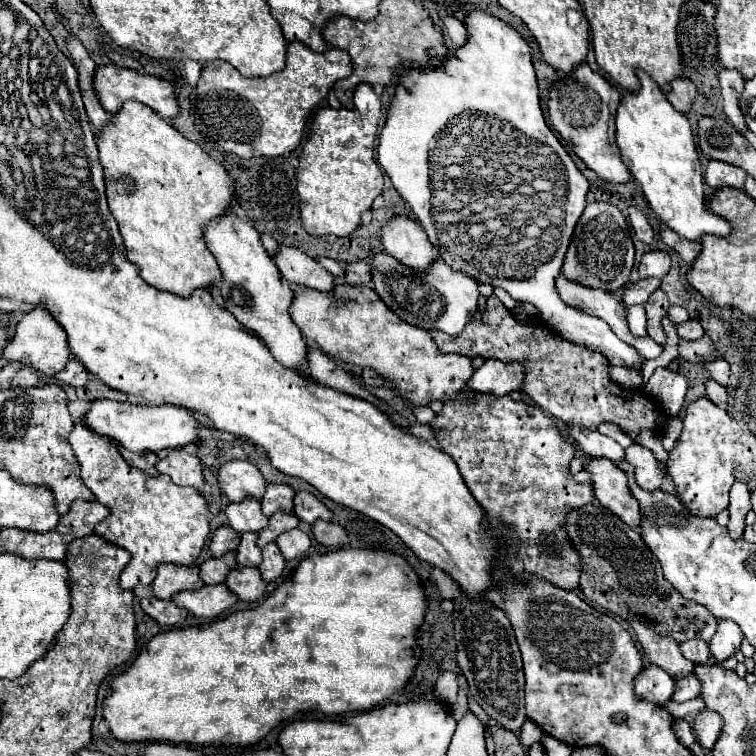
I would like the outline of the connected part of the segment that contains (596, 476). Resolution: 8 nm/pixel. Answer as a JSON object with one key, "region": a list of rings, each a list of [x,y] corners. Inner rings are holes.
{"region":[[[588,458],[584,462],[584,470],[590,472],[590,484],[600,504],[610,508],[628,526],[638,528],[640,508],[634,496],[628,492],[626,474],[608,458]]]}

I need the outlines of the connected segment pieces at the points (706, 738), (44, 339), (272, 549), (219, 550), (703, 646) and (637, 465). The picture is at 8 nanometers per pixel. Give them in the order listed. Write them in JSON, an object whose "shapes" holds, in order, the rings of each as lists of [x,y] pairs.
{"shapes":[[[[702,710],[696,720],[694,720],[694,736],[696,736],[696,742],[710,750],[714,746],[714,742],[718,740],[718,734],[720,734],[720,728],[722,728],[722,718],[718,718],[718,714],[710,712],[710,710]]],[[[36,308],[30,314],[24,314],[16,324],[14,336],[4,348],[2,356],[8,362],[22,362],[46,376],[54,376],[70,360],[70,352],[66,350],[66,332],[62,330],[62,326],[58,326],[58,322],[54,322],[54,318],[50,318],[50,314],[46,314],[46,310]]],[[[276,542],[266,544],[266,546],[262,548],[262,554],[264,554],[264,560],[262,560],[262,564],[258,566],[258,568],[260,568],[260,574],[262,574],[262,578],[264,578],[266,582],[272,582],[272,580],[276,580],[276,578],[282,574],[286,560],[284,560],[282,552],[278,550]]],[[[224,524],[214,532],[212,542],[210,542],[210,550],[212,550],[212,556],[218,558],[226,552],[234,552],[238,548],[238,544],[240,544],[240,534],[234,528],[230,528],[228,524]]],[[[690,640],[690,642],[680,644],[680,650],[682,650],[684,658],[688,658],[694,664],[706,664],[710,660],[710,648],[706,642]]],[[[632,444],[630,448],[626,448],[626,456],[624,460],[634,468],[634,474],[636,474],[636,482],[640,488],[644,490],[658,490],[660,484],[662,484],[662,468],[660,464],[656,462],[654,454],[640,446],[640,444]]]]}

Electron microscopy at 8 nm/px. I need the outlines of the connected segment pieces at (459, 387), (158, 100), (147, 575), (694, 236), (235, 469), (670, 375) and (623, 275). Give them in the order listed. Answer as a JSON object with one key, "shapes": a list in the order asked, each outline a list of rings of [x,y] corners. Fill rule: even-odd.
{"shapes":[[[[292,284],[292,290],[294,298],[290,304],[290,316],[302,330],[304,338],[312,340],[312,344],[336,360],[378,370],[386,380],[396,384],[394,390],[404,396],[410,406],[428,406],[430,400],[446,400],[472,392],[466,386],[466,380],[474,372],[470,364],[472,360],[438,352],[426,330],[402,322],[386,308],[372,288],[340,284],[330,292],[320,292]]],[[[106,64],[106,66],[96,68],[92,86],[94,86],[94,92],[96,92],[102,108],[108,114],[114,114],[122,106],[122,102],[126,102],[126,100],[138,100],[138,102],[150,106],[154,112],[158,112],[166,120],[172,120],[178,114],[178,104],[176,104],[176,98],[174,98],[172,84],[158,78],[158,76],[148,76],[148,74],[140,74],[136,70],[130,70],[130,68]]],[[[82,420],[76,422],[70,444],[82,468],[84,484],[94,492],[98,502],[110,510],[110,516],[94,526],[94,534],[128,550],[132,556],[120,574],[120,588],[134,590],[138,584],[152,584],[154,566],[162,562],[194,564],[210,534],[208,502],[198,490],[180,488],[164,474],[146,478],[146,474],[124,462],[118,448],[108,438],[94,438],[90,430],[82,426]]],[[[638,70],[638,80],[640,90],[626,92],[616,114],[616,144],[622,162],[642,186],[656,216],[676,234],[688,240],[700,240],[702,234],[728,236],[732,232],[730,224],[724,218],[710,214],[704,206],[704,176],[690,122],[666,100],[664,92],[644,70]]],[[[232,460],[218,468],[218,486],[230,498],[230,502],[240,502],[246,496],[262,498],[266,482],[252,462]]],[[[656,368],[656,374],[650,376],[644,390],[652,398],[656,398],[670,416],[678,416],[684,404],[684,396],[688,392],[688,380],[680,372],[672,372],[668,368]]],[[[592,202],[580,216],[564,264],[562,274],[588,288],[600,288],[608,292],[622,290],[622,282],[628,282],[634,266],[634,244],[624,214],[608,202]]]]}

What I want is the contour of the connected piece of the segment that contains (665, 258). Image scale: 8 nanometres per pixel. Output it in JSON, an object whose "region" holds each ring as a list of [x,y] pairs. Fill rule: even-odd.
{"region":[[[652,250],[646,252],[638,264],[640,278],[664,278],[670,270],[670,256],[664,250]]]}

